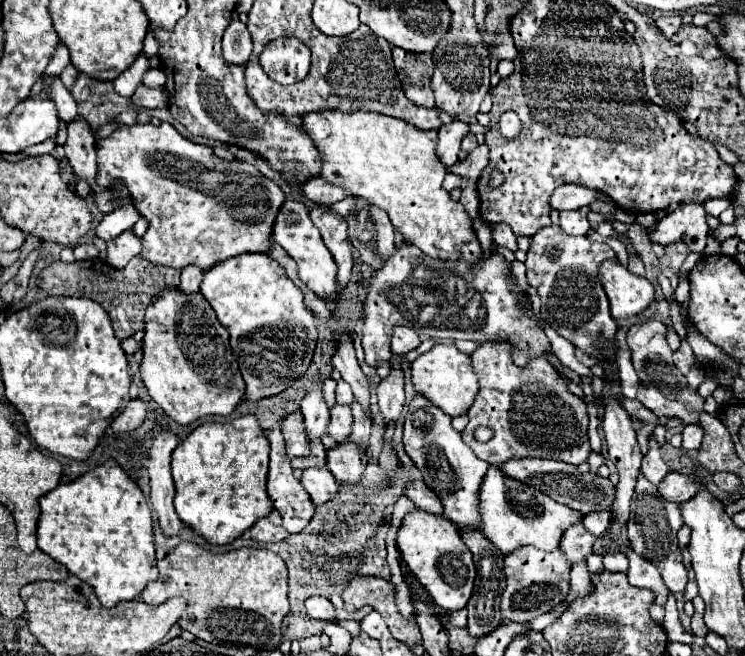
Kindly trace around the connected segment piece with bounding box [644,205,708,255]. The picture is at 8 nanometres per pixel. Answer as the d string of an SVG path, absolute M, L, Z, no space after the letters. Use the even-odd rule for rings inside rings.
M680 205L668 217L664 217L656 231L644 231L654 243L686 243L692 253L703 255L706 247L708 223L702 205Z

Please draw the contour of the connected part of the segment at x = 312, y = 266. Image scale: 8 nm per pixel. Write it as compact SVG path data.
M286 199L282 209L278 211L278 217L276 217L276 225L274 225L274 235L272 239L282 245L286 249L286 253L298 263L298 271L300 271L300 279L322 299L328 299L328 301L334 301L334 285L336 285L336 273L338 273L338 267L334 265L334 259L332 259L332 253L326 249L322 237L320 237L320 231L314 227L314 223L310 221L310 215L308 215L308 209L294 201L294 199Z

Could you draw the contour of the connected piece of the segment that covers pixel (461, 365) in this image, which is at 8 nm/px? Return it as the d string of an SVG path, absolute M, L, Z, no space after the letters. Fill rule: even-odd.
M438 343L424 355L420 355L412 365L412 383L416 393L424 395L436 407L440 407L450 417L460 417L468 413L480 385L478 375L470 365L470 355L462 353L454 343Z

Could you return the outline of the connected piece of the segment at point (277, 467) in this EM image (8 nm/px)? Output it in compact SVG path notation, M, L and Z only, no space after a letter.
M274 423L274 427L268 433L272 451L270 451L270 471L268 471L268 497L274 503L274 509L282 515L282 527L288 533L300 533L308 521L314 515L314 505L306 493L306 489L300 485L300 481L292 475L292 465L290 459L286 457L286 445L284 445L284 437L282 437L282 429L278 423Z

